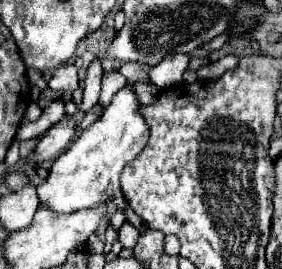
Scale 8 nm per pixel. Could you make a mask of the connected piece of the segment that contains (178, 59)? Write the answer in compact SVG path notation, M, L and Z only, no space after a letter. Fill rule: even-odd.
M170 54L170 56L166 56L158 66L154 66L148 72L150 84L154 84L156 88L162 88L162 90L180 84L188 62L190 62L188 54Z

